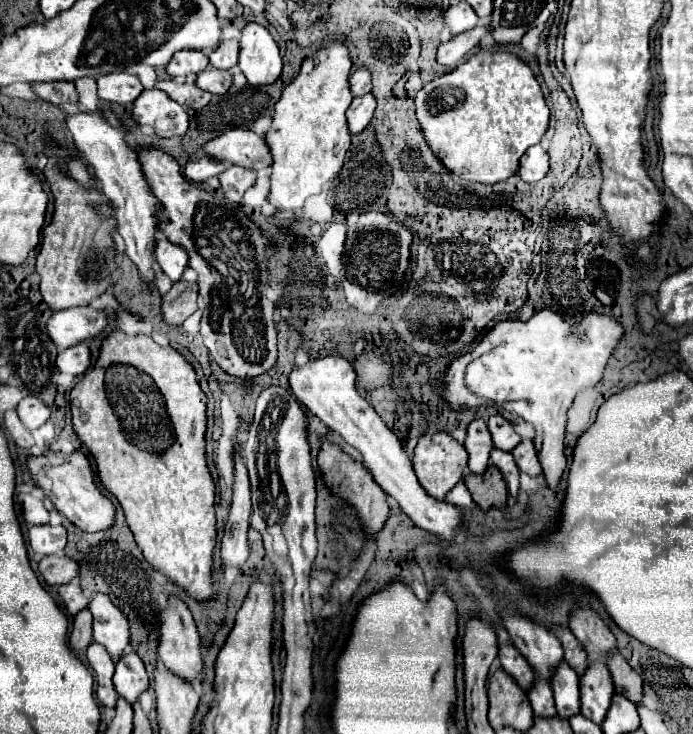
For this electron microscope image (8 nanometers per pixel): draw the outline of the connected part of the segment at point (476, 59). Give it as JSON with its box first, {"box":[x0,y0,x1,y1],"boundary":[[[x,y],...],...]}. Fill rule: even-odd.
{"box":[415,52,549,184],"boundary":[[[477,52],[453,72],[443,74],[443,78],[437,80],[437,86],[429,84],[421,88],[415,96],[415,108],[431,152],[463,180],[497,184],[513,176],[519,168],[517,174],[523,182],[537,182],[549,170],[545,150],[533,146],[539,144],[547,130],[549,108],[531,68],[515,54]],[[435,94],[441,94],[455,108],[437,112],[429,110],[431,104],[427,100],[435,98]]]}

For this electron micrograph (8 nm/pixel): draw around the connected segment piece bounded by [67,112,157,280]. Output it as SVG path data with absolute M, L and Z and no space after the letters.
M79 112L67 118L67 128L73 134L73 142L79 152L83 152L93 166L93 174L103 186L103 194L111 200L117 218L117 230L125 240L127 256L137 264L141 276L145 280L155 278L153 270L153 232L157 230L157 200L151 198L149 186L141 174L137 152L125 142L121 130L115 130L105 122L103 114L87 114Z

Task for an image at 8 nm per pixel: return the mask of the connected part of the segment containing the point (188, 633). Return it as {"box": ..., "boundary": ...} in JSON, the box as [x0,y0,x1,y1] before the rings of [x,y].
{"box":[159,596,203,682],"boundary":[[[169,596],[167,606],[159,612],[159,622],[161,622],[161,632],[159,632],[159,658],[161,662],[177,676],[193,682],[195,676],[201,672],[203,668],[203,660],[201,660],[201,640],[199,640],[199,632],[197,626],[193,622],[193,616],[187,608],[187,604],[177,598],[177,596]]]}

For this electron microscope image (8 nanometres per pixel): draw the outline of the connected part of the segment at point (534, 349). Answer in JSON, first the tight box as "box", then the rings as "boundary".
{"box":[463,308,625,488],"boundary":[[[543,308],[527,322],[501,320],[495,324],[495,330],[509,330],[509,340],[469,362],[463,374],[465,388],[475,396],[489,400],[493,406],[513,400],[541,406],[541,412],[531,412],[525,420],[529,420],[535,428],[535,448],[545,480],[551,488],[555,488],[567,464],[563,456],[567,410],[583,386],[593,386],[601,380],[605,364],[615,346],[621,342],[625,328],[613,316],[595,310],[583,312],[579,320],[569,320],[561,312]]]}

